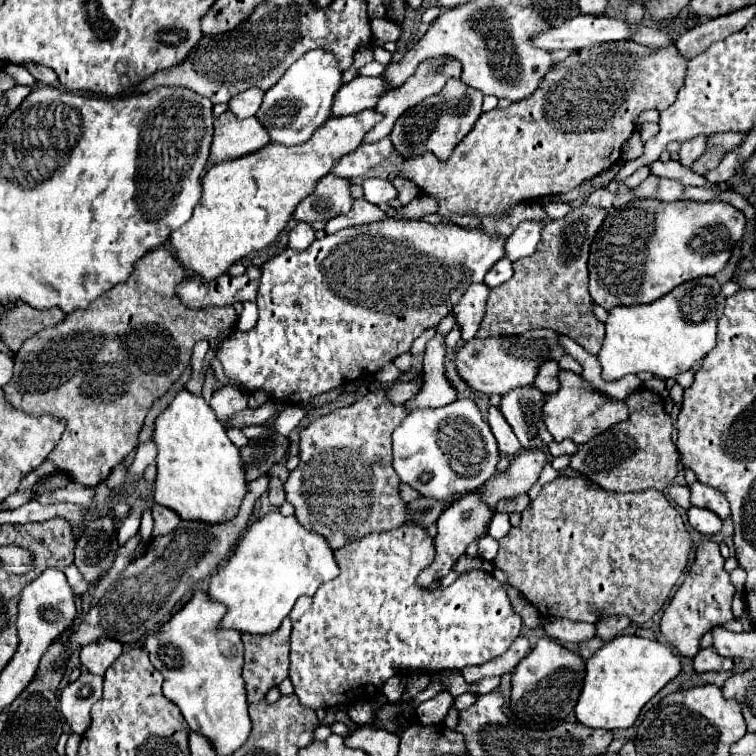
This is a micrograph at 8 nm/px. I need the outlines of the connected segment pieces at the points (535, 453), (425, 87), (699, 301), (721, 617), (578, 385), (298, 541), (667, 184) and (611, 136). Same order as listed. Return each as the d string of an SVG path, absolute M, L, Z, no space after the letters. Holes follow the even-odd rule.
M538 449L522 451L516 455L506 471L496 471L488 483L484 483L480 489L472 491L478 493L480 499L492 507L492 513L496 513L496 503L500 499L516 497L520 493L528 493L530 487L538 481L542 467L546 465L546 455Z
M440 57L440 59L426 59L424 63L420 63L420 67L418 67L416 73L412 75L412 79L408 79L404 85L400 85L400 87L396 87L396 89L390 89L390 91L386 91L386 93L380 95L378 105L376 105L376 111L382 113L382 121L380 121L372 131L368 131L368 135L364 137L362 145L372 145L372 143L376 143L376 141L388 137L390 131L392 131L392 127L394 127L394 123L396 123L396 119L398 119L398 117L400 117L408 107L414 107L414 105L418 105L420 101L424 101L426 97L440 93L442 87L446 85L446 81L448 81L450 77L460 77L460 71L462 71L460 61L456 61L456 59L448 59L448 57ZM442 59L448 61L446 69L440 71L438 75L428 75L428 63L440 63Z
M700 277L678 285L668 295L646 305L614 307L604 323L606 335L598 361L604 381L616 381L628 373L650 371L654 377L674 379L678 373L696 369L716 345L718 319L724 313L724 295L714 277Z
M704 539L696 547L696 559L688 571L688 577L668 603L660 619L660 631L664 639L678 649L684 657L694 657L698 653L700 637L716 625L724 625L734 619L732 613L732 597L736 589L730 581L730 575L724 571L724 559L720 555L718 543Z
M560 371L558 379L560 379L560 389L556 393L546 395L542 403L542 421L550 431L550 435L554 437L554 441L560 443L564 439L570 439L576 445L580 445L592 439L594 435L606 431L608 427L628 419L628 407L624 401L614 401L594 391L582 375L572 371Z
M274 511L246 527L244 537L240 537L232 549L228 561L216 571L216 575L212 575L208 597L228 609L218 627L268 635L290 615L298 597L312 597L322 583L334 579L338 573L334 551L322 535L304 531L294 515L284 517Z
M660 177L654 199L660 199L660 201L678 201L678 199L682 199L682 189L684 189L682 183L678 183L674 179Z
M612 41L572 51L564 61L556 63L546 73L532 95L522 101L514 101L506 109L482 113L476 127L466 135L466 139L460 141L460 145L456 145L456 151L446 161L424 153L404 159L402 165L396 167L396 175L410 179L420 191L434 197L438 203L436 215L440 217L506 217L518 203L530 203L546 195L566 193L614 165L622 155L624 141L636 131L638 115L648 109L664 111L676 101L676 95L686 79L688 61L690 59L676 51L674 43L654 49L634 41Z

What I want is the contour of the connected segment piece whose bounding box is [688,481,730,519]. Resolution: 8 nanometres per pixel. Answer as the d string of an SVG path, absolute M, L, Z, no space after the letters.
M694 481L688 485L688 489L690 489L690 503L694 507L706 507L706 509L714 511L720 519L726 519L730 515L730 505L728 505L726 497L720 491L716 491L714 487Z

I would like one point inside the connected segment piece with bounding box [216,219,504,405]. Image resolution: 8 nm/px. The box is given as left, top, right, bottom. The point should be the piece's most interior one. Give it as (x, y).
(352, 302)

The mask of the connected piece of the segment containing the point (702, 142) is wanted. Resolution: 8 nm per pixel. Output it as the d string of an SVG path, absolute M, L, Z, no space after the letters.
M698 135L698 137L692 137L692 139L684 141L682 147L680 147L680 153L678 153L680 155L680 163L684 167L690 167L692 161L696 161L704 153L706 143L708 143L708 135Z

